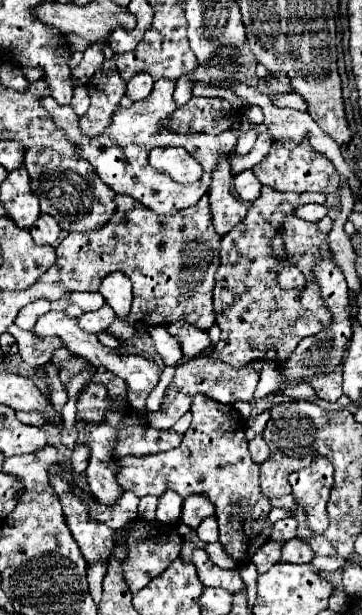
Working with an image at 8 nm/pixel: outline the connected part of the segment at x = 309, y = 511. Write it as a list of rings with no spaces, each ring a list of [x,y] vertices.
[[[314,454],[314,462],[288,476],[298,504],[306,508],[306,522],[314,532],[328,528],[326,502],[334,484],[334,466],[320,454]]]

